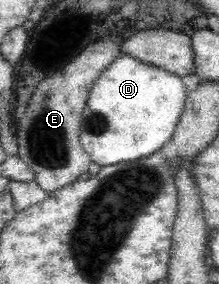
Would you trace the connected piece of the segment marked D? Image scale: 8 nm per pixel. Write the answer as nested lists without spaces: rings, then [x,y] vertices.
[[[128,56],[116,57],[90,88],[81,119],[84,150],[99,166],[132,161],[159,150],[171,138],[188,92],[185,79]]]

